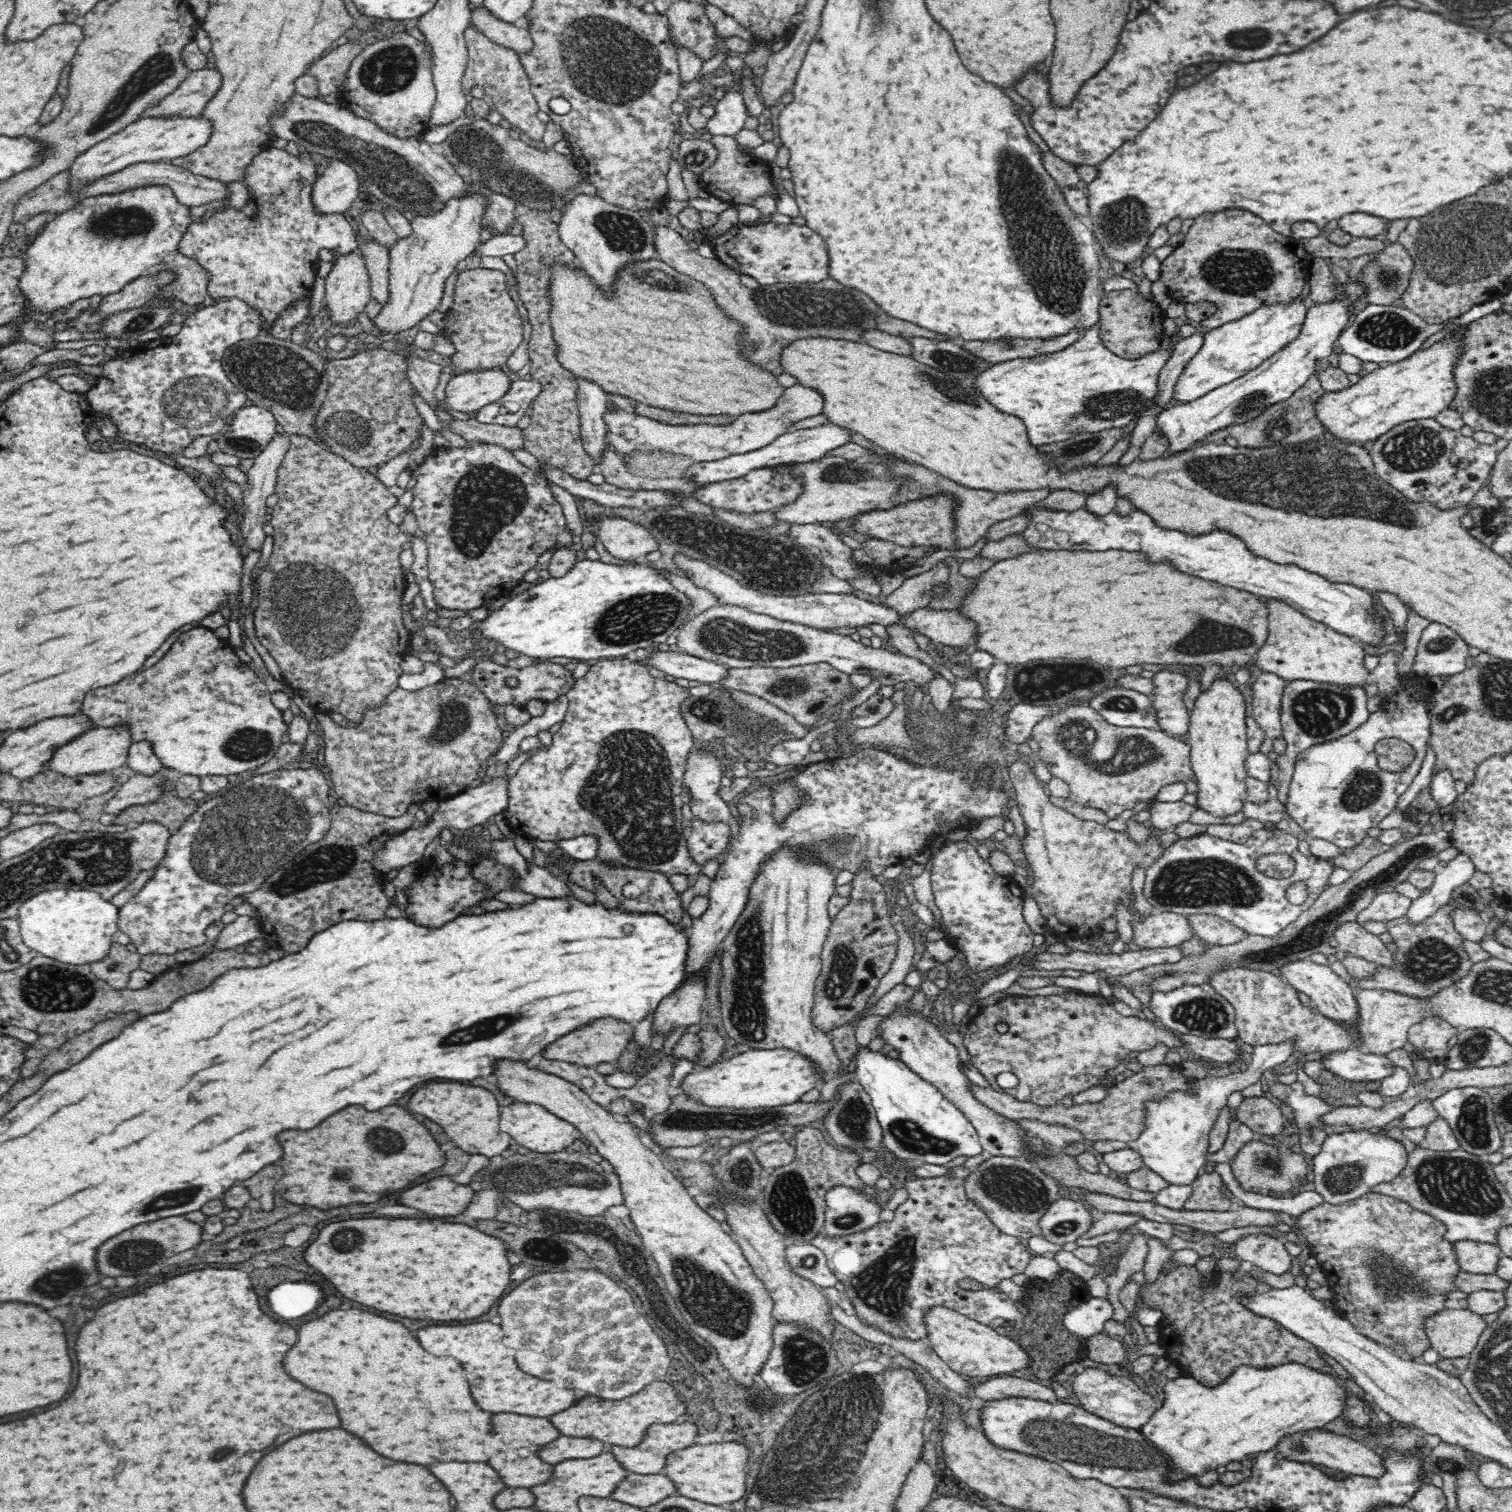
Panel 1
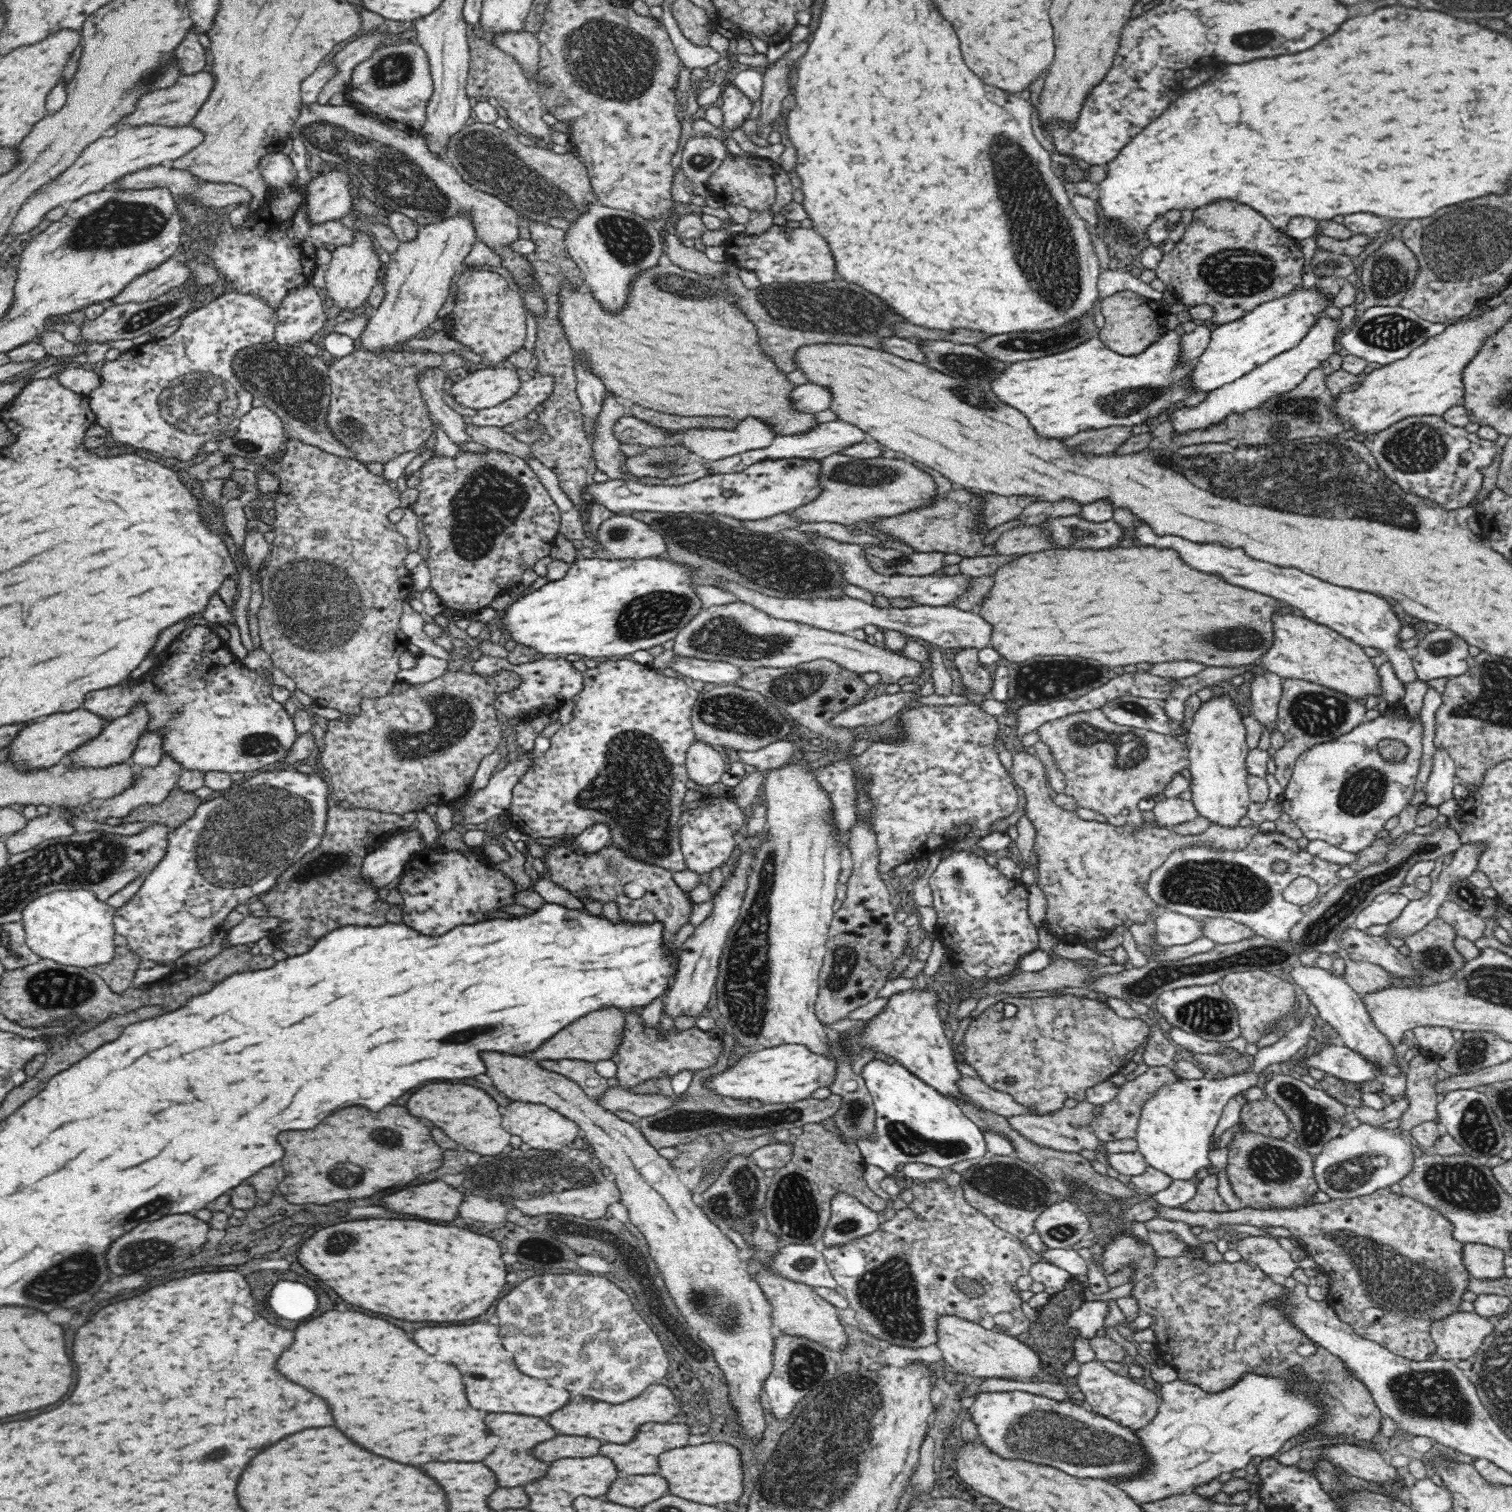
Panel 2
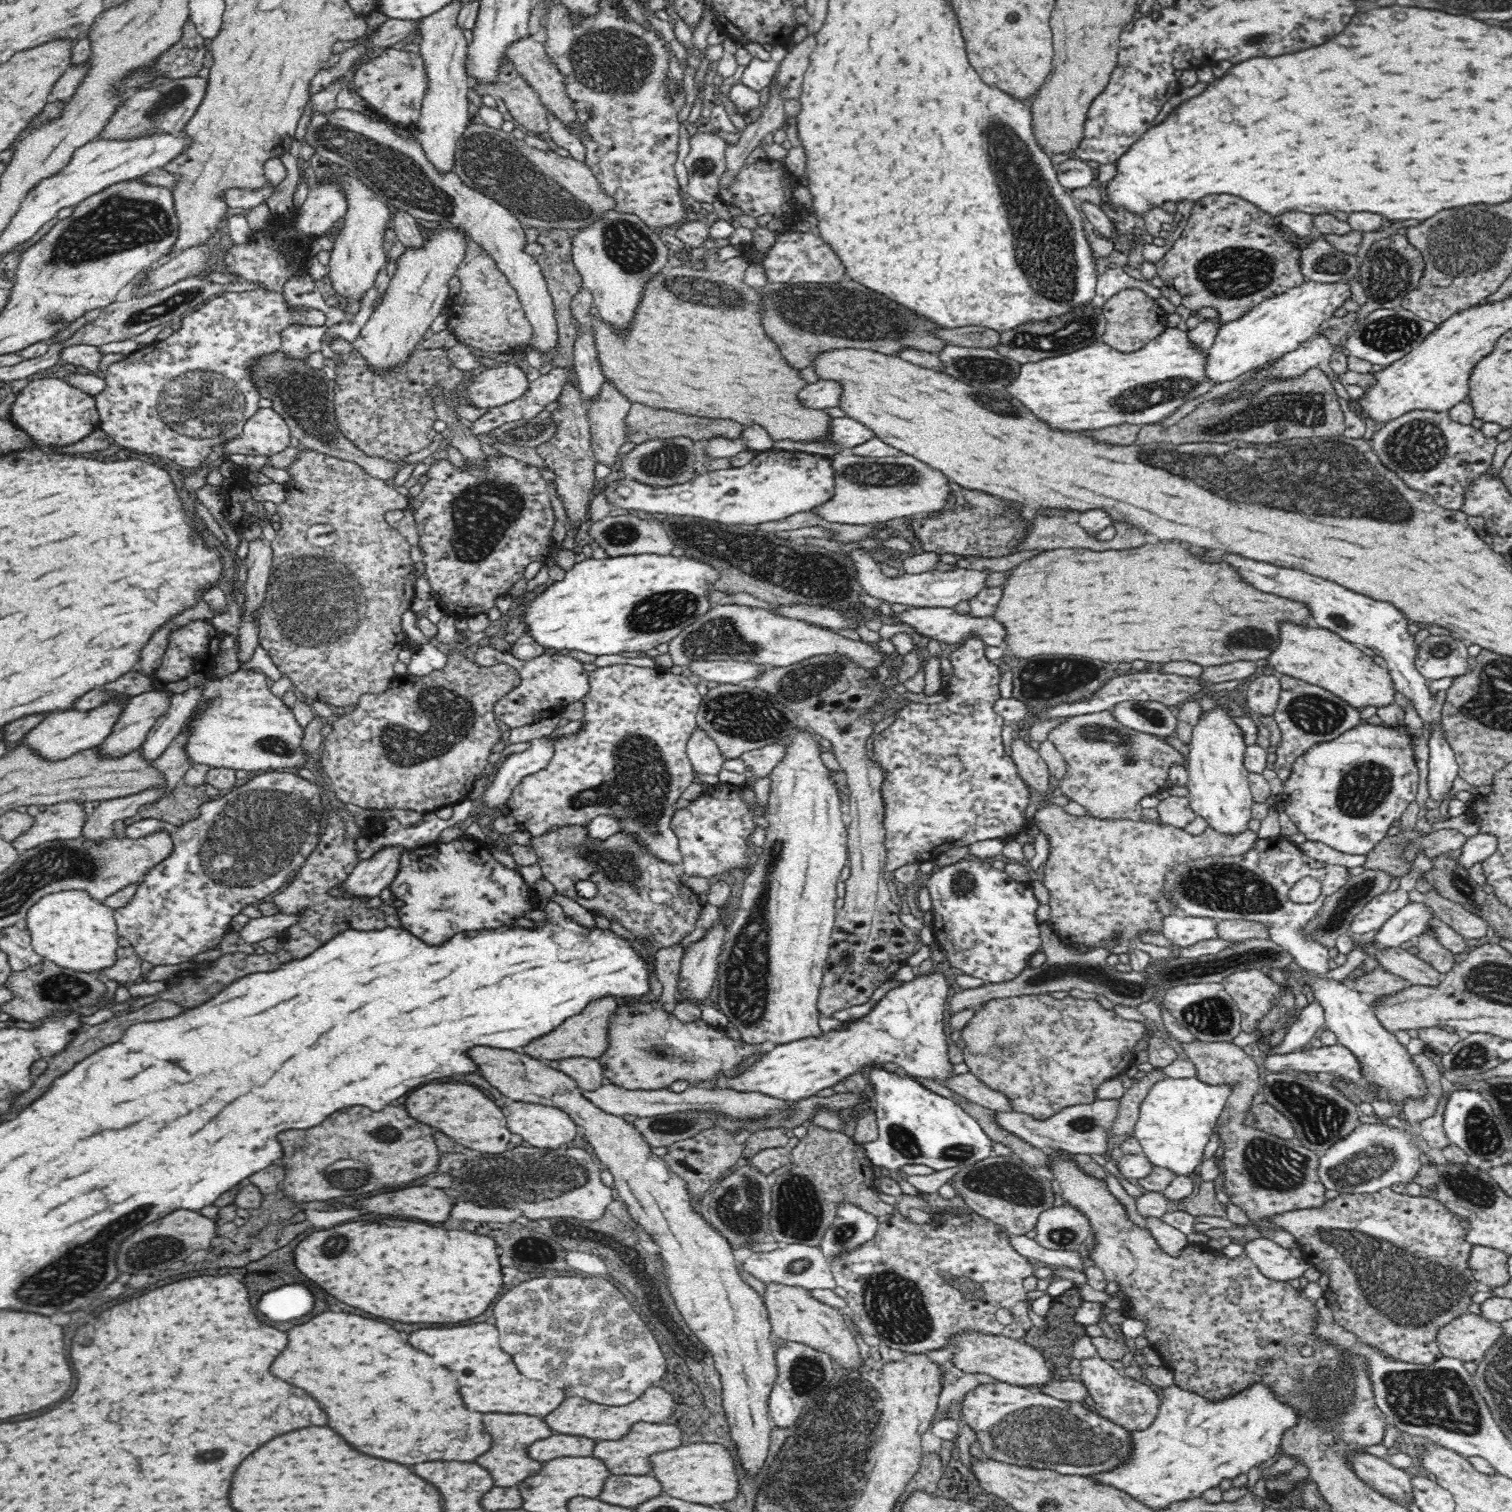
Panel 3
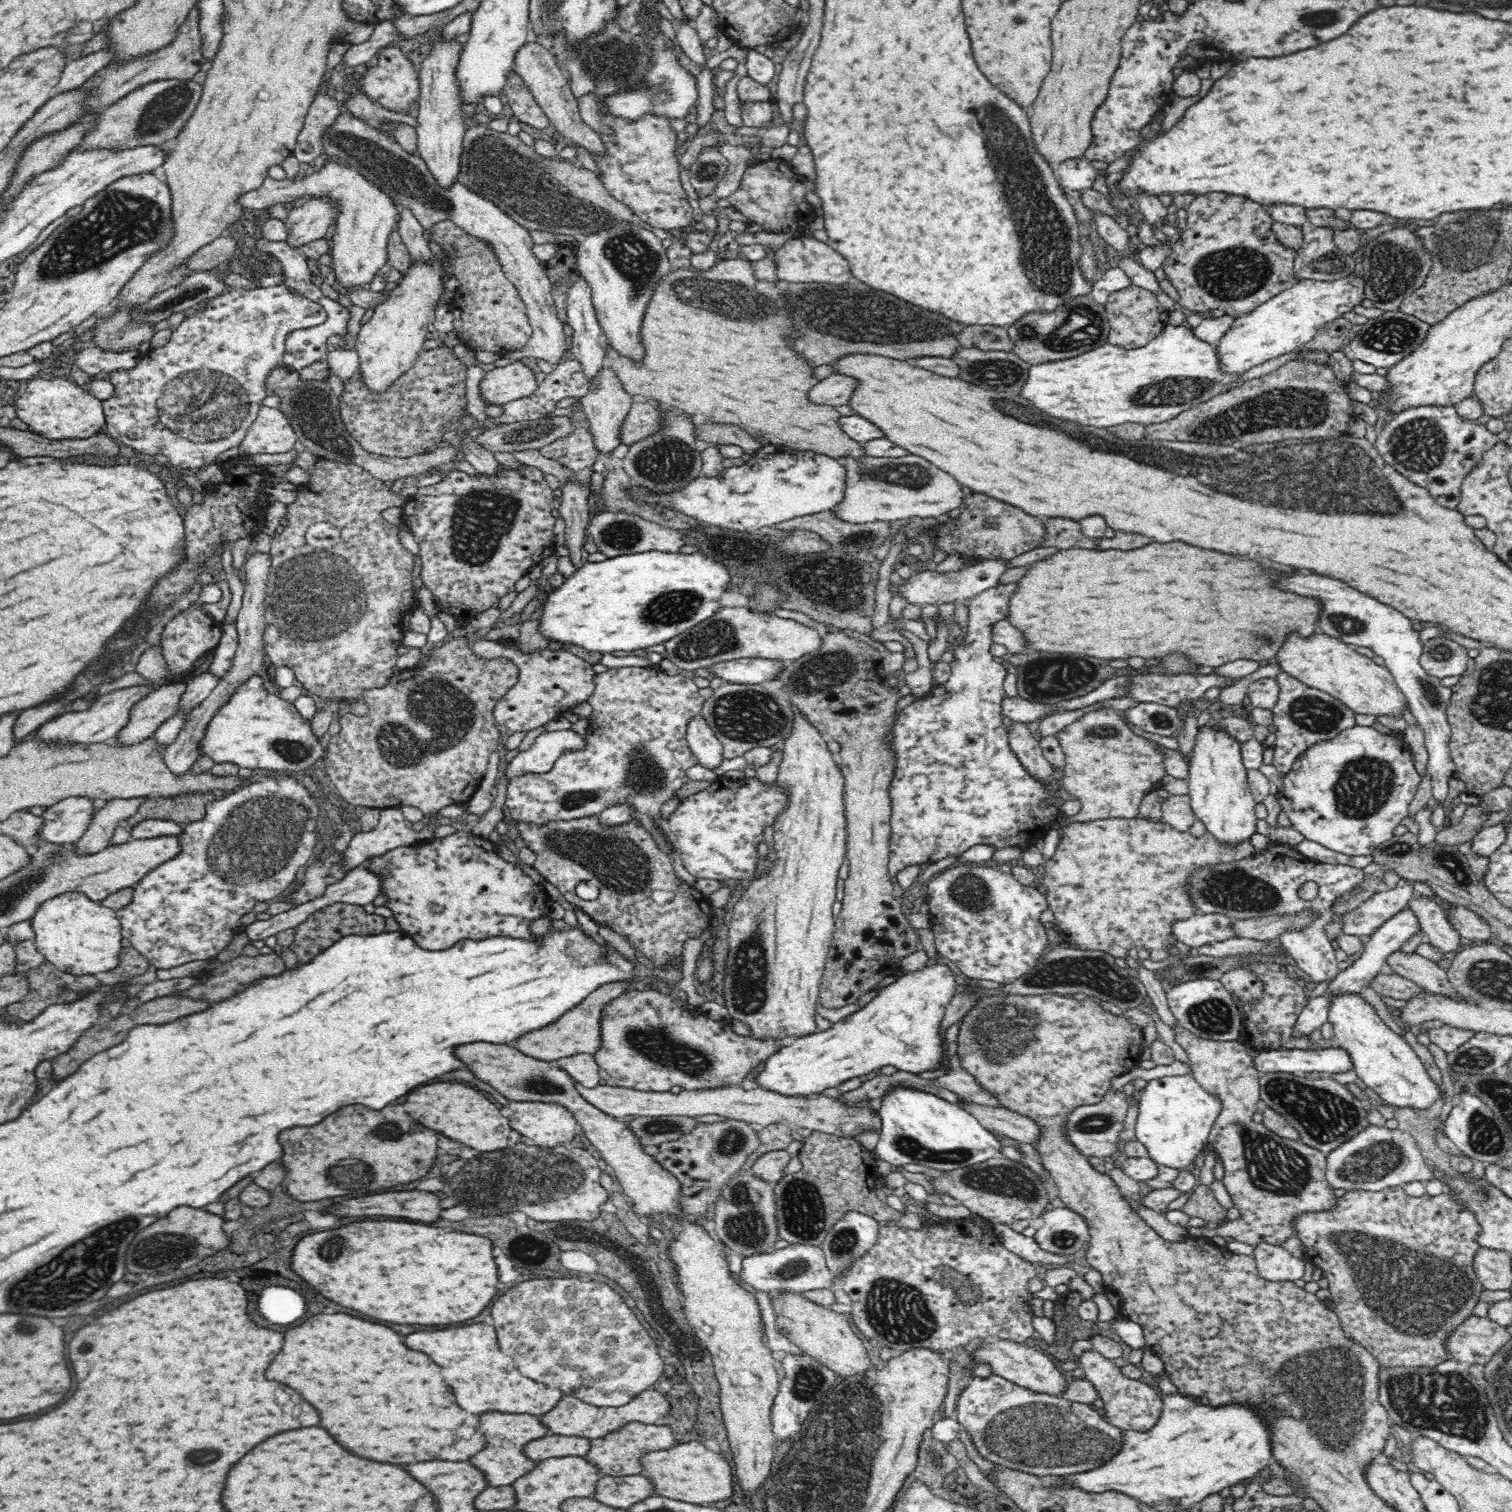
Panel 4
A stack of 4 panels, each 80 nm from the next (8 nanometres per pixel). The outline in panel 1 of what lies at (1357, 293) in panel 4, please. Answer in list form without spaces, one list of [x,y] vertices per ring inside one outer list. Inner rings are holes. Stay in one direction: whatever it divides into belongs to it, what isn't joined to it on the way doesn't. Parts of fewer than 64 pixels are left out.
[[[1299,299],[1294,300],[1292,304],[1266,306],[1243,316],[1240,320],[1203,331],[1204,342],[1200,350],[1192,356],[1193,360],[1190,360],[1180,374],[1178,382],[1174,384],[1172,399],[1180,403],[1198,400],[1211,390],[1224,386],[1260,366],[1274,352],[1278,352],[1298,336],[1310,306],[1312,302],[1306,306]]]

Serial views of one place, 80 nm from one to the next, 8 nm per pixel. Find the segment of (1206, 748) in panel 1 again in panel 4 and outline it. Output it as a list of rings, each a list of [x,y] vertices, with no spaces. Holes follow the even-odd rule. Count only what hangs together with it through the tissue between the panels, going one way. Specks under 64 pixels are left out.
[[[1210,720],[1199,728],[1189,763],[1190,806],[1208,831],[1226,845],[1238,845],[1256,833],[1253,794],[1247,784],[1247,768],[1242,759],[1242,743],[1236,741],[1220,722]]]

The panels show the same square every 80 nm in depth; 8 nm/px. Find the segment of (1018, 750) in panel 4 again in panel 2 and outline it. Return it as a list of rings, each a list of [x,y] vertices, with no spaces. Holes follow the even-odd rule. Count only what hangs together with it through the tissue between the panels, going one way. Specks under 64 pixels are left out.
[[[1031,751],[1020,752],[1013,756],[1012,775],[1013,783],[1024,796],[1024,810],[1029,818],[1036,838],[1034,838],[1033,863],[1036,867],[1035,884],[1044,893],[1046,899],[1045,921],[1052,926],[1052,933],[1076,932],[1086,930],[1086,938],[1090,932],[1090,940],[1102,938],[1111,934],[1116,926],[1124,922],[1124,918],[1132,920],[1135,924],[1143,925],[1156,903],[1148,897],[1146,888],[1138,888],[1138,882],[1146,883],[1150,872],[1156,870],[1162,862],[1166,861],[1174,850],[1188,847],[1189,845],[1202,845],[1202,847],[1216,847],[1220,849],[1242,849],[1252,841],[1252,836],[1260,832],[1260,823],[1252,826],[1222,826],[1211,823],[1208,829],[1200,835],[1181,836],[1171,828],[1158,827],[1145,822],[1140,830],[1134,830],[1129,825],[1113,825],[1100,823],[1096,820],[1082,819],[1076,812],[1068,812],[1059,808],[1050,797],[1046,767],[1041,760]]]

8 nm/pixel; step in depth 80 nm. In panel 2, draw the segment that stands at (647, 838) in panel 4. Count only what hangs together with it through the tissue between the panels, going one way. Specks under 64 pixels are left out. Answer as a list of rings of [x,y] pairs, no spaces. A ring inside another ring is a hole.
[[[605,847],[591,855],[578,855],[569,848],[552,848],[542,858],[550,870],[549,879],[569,890],[580,898],[594,898],[600,902],[614,900],[618,904],[620,916],[630,922],[651,922],[657,920],[664,927],[663,935],[666,942],[672,942],[680,926],[689,922],[692,903],[687,892],[682,891],[672,879],[672,871],[652,866],[632,859],[623,850]],[[624,884],[641,884],[645,894],[640,899],[632,900],[624,894]]]

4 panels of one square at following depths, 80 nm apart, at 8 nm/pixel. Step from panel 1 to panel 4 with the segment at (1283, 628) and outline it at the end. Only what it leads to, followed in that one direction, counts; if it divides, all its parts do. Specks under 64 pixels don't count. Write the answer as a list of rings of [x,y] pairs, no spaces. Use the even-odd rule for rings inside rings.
[[[1318,630],[1310,636],[1288,632],[1275,657],[1278,667],[1287,675],[1301,680],[1312,688],[1331,694],[1356,714],[1400,717],[1405,707],[1408,710],[1406,697],[1385,665],[1374,663],[1371,658],[1354,651],[1352,645],[1325,632]]]

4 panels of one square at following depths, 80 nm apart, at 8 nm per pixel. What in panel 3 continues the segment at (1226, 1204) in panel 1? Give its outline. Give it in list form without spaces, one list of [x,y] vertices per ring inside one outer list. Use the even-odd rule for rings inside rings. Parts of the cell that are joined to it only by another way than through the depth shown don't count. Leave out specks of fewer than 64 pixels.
[[[1202,1180],[1198,1190],[1200,1192],[1190,1202],[1178,1204],[1175,1209],[1187,1212],[1196,1219],[1199,1216],[1227,1217],[1227,1206],[1217,1200],[1216,1185],[1213,1180]]]

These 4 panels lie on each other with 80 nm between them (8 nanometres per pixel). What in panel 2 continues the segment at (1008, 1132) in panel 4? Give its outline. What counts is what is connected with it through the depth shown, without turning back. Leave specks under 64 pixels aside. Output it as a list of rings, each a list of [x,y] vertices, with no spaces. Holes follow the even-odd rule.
[[[1080,1101],[1074,1108],[1063,1107],[1059,1111],[1046,1115],[1020,1115],[1009,1118],[1012,1128],[1022,1133],[1028,1140],[1062,1152],[1076,1153],[1078,1150],[1096,1150],[1101,1141],[1096,1138],[1088,1122],[1094,1118],[1096,1105]]]

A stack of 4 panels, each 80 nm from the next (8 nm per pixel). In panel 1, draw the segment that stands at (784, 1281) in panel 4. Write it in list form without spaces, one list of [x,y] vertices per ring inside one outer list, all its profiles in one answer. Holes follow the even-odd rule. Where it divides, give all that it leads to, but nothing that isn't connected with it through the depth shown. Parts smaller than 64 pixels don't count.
[[[810,1243],[787,1245],[786,1259],[796,1275],[807,1278],[819,1288],[834,1287],[839,1281],[828,1267],[824,1252]]]

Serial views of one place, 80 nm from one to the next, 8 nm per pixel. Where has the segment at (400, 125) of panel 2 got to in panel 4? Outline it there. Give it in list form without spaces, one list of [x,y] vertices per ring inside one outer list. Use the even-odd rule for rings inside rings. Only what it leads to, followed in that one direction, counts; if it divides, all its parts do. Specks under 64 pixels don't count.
[[[396,44],[388,45],[379,53],[377,64],[366,68],[366,71],[359,75],[357,83],[361,92],[378,106],[392,112],[412,116],[410,110],[414,104],[418,103],[421,93],[421,80],[419,79],[419,70],[416,67],[411,58],[400,51]]]

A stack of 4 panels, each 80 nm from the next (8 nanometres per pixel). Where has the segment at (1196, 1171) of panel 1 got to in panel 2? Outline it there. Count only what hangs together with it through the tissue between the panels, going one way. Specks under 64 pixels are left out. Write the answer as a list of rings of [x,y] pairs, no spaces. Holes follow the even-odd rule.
[[[1314,1018],[1305,1019],[1287,1032],[1275,1044],[1258,1047],[1254,1061],[1242,1074],[1232,1074],[1226,1078],[1214,1079],[1205,1076],[1201,1079],[1180,1079],[1174,1084],[1160,1088],[1144,1103],[1137,1126],[1136,1145],[1147,1165],[1170,1176],[1172,1180],[1194,1180],[1198,1170],[1213,1166],[1209,1159],[1210,1143],[1214,1128],[1220,1120],[1226,1102],[1252,1086],[1261,1085],[1262,1074],[1271,1064],[1287,1062],[1300,1048],[1308,1044],[1308,1034],[1312,1030]]]

